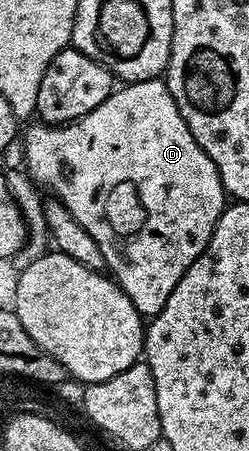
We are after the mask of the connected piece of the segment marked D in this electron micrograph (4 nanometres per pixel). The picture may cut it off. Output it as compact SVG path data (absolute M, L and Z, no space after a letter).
M161 78L130 82L114 89L110 98L103 100L103 104L99 104L99 108L87 112L87 116L69 122L66 126L52 127L37 124L37 127L30 132L29 143L25 146L25 162L24 165L37 186L41 188L50 186L51 189L57 190L56 197L69 209L71 216L79 220L79 224L83 224L87 236L91 236L91 240L99 244L99 252L103 252L103 260L108 273L115 279L121 291L129 297L131 304L135 304L135 308L142 316L158 314L163 304L167 304L167 296L175 292L175 284L183 280L183 272L187 272L187 268L191 268L191 264L195 264L195 260L207 248L211 240L211 232L227 205L225 185L221 183L221 177L211 156L207 156L207 152L199 148L195 136L191 136L191 128L187 128L168 86Z

